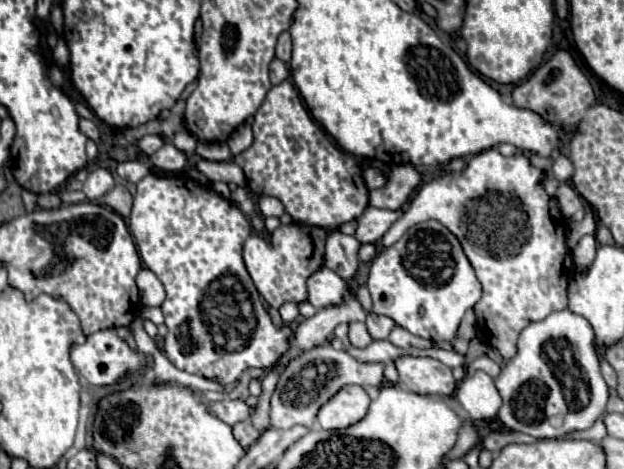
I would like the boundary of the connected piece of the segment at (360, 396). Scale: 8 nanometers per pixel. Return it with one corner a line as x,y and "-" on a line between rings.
343,386
337,394
333,394
317,412
317,420
321,428
345,428
353,422
359,422
369,408
369,394
361,386

